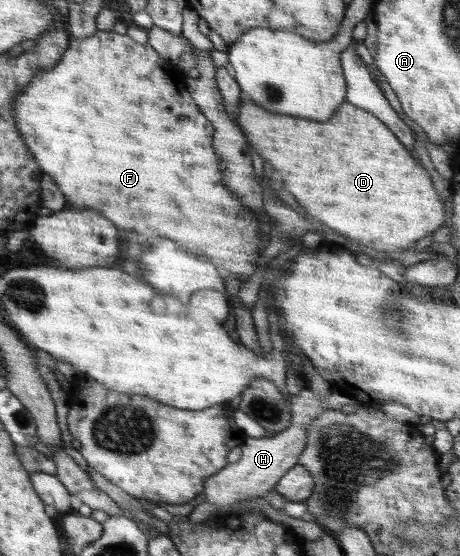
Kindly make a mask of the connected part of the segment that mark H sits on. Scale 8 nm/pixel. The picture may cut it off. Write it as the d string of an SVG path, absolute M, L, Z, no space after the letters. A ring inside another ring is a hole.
M309 385L297 394L291 395L292 418L290 426L269 438L246 438L243 440L242 456L233 463L228 463L223 469L219 470L214 476L208 477L204 483L202 501L207 501L218 508L217 517L223 518L233 514L232 506L239 501L246 499L259 498L267 495L274 489L274 485L279 478L289 469L297 464L297 456L303 451L306 444L308 423L315 419L325 410L339 409L342 405L351 405L361 408L361 402L354 396L346 395L333 388L331 394L325 398L311 392Z

